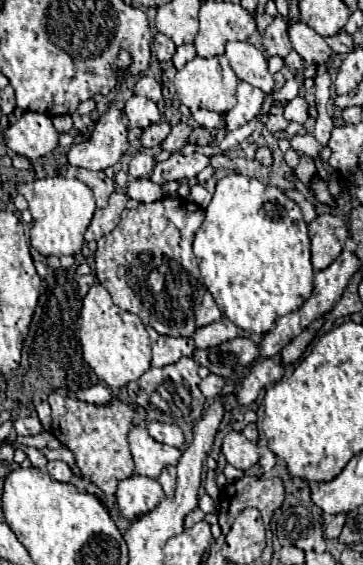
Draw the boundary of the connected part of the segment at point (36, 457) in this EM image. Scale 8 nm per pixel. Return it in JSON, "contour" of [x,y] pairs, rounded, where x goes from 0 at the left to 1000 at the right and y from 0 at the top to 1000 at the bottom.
{"contour":[[[69,793],[69,800],[74,800],[74,811],[85,814],[85,821],[96,825],[96,828],[107,828],[113,835],[129,835],[129,814],[124,814],[124,807],[102,796],[102,793]]]}

